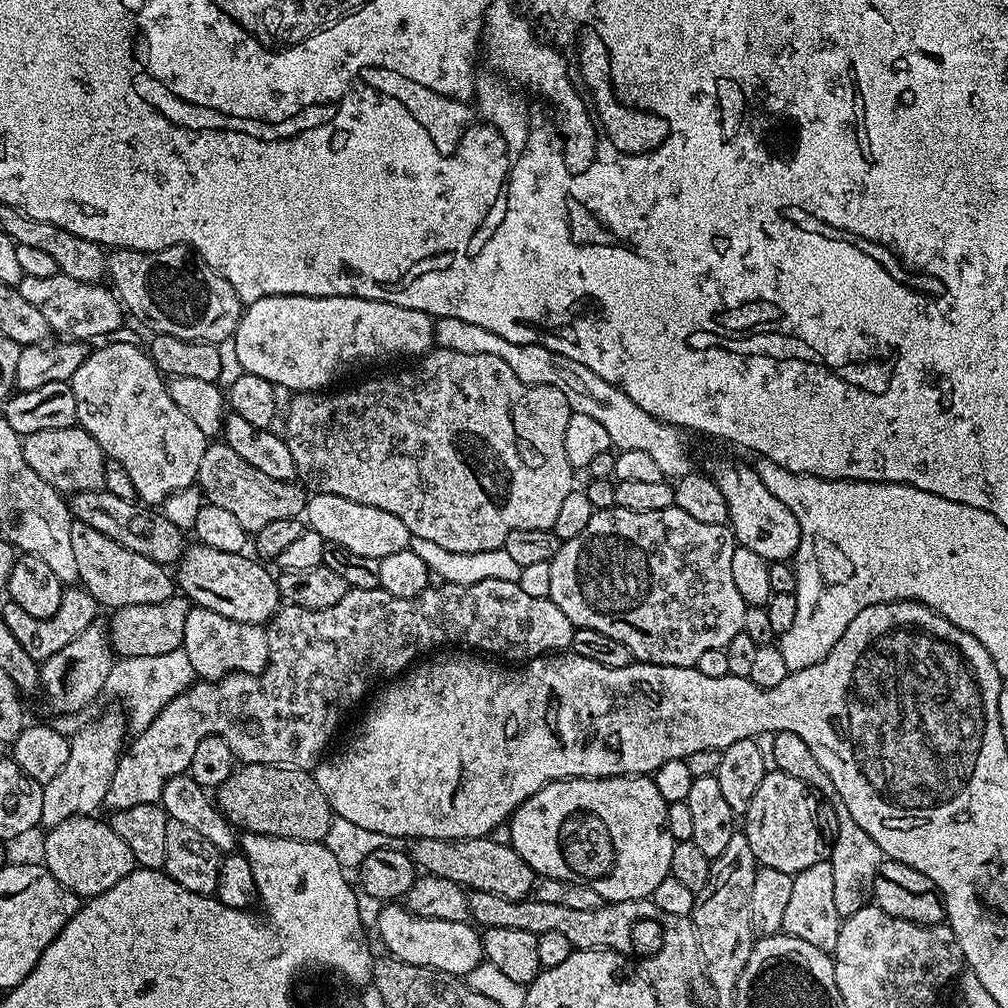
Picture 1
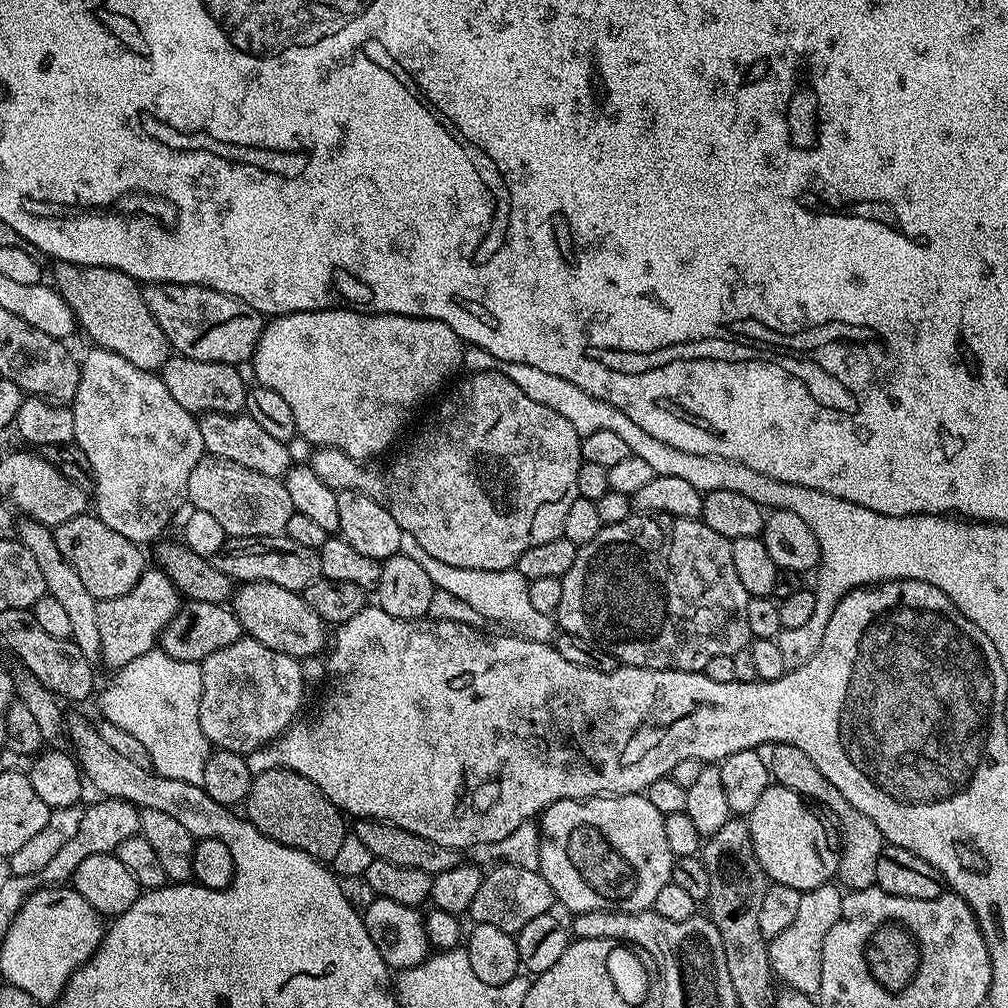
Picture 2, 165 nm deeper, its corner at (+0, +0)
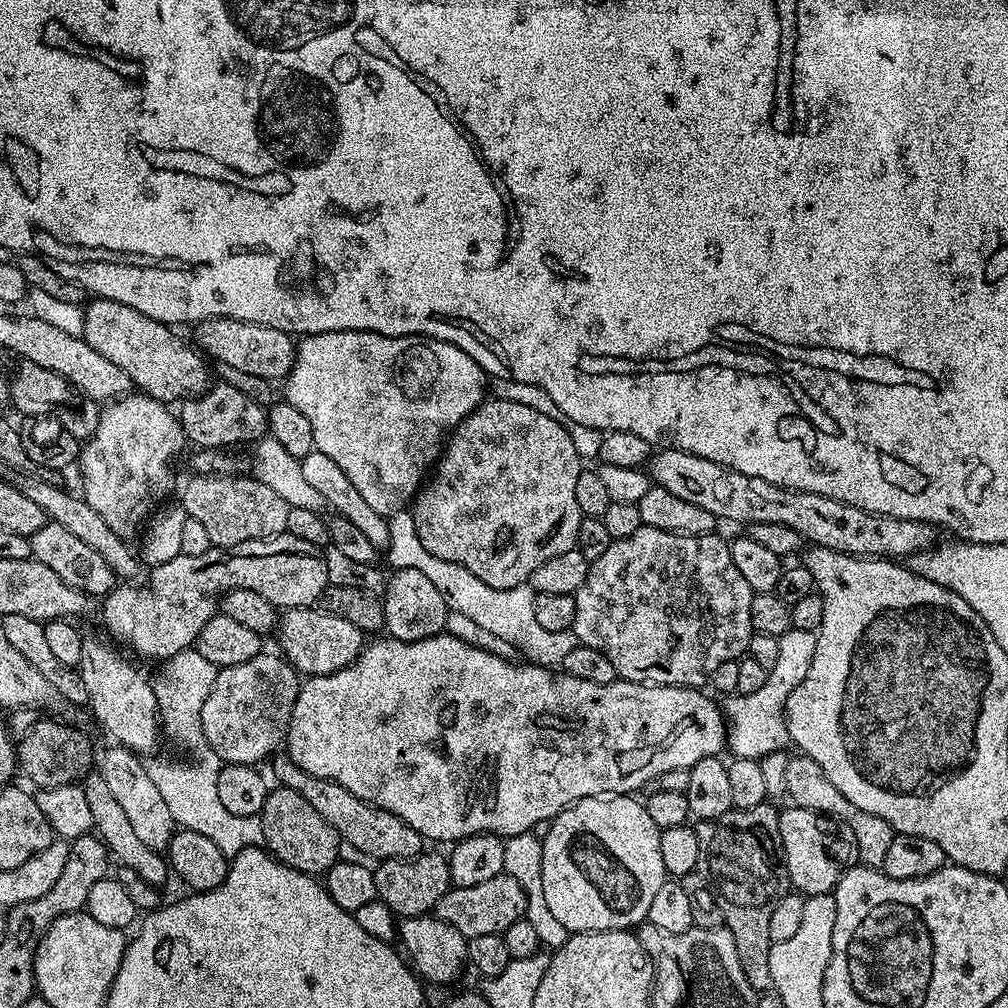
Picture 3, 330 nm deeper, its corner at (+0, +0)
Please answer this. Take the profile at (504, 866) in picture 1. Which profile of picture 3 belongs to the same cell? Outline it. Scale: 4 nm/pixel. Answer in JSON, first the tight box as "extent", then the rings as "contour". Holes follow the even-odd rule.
{"extent":[271,754,422,862],"contour":[[[286,754],[277,755],[271,764],[273,774],[280,779],[277,781],[285,788],[298,790],[298,794],[302,794],[302,798],[306,798],[306,802],[310,802],[310,806],[314,806],[314,810],[318,810],[318,814],[322,814],[322,818],[326,818],[330,826],[334,826],[341,841],[372,855],[377,862],[405,860],[411,856],[421,855],[422,837],[409,824],[402,822],[402,818],[350,794],[350,790],[346,790],[346,786],[338,786],[338,782],[306,774],[306,770],[299,768]]]}

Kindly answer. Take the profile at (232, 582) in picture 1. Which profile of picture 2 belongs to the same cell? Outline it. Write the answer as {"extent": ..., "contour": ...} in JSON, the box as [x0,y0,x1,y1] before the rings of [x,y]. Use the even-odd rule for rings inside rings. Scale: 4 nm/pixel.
{"extent":[230,580,325,658],"contour":[[[249,580],[235,589],[230,607],[245,633],[251,639],[262,642],[262,646],[270,646],[270,650],[297,658],[316,656],[320,651],[325,651],[324,620],[318,618],[310,606],[306,606],[299,592],[282,590],[282,586],[274,586],[270,582]]]}

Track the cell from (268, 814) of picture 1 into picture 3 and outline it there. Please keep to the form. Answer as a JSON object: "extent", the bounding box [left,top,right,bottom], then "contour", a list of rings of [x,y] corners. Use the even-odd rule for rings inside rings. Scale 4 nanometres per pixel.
{"extent":[259,786,340,874],"contour":[[[283,786],[271,789],[259,814],[264,831],[264,844],[280,863],[290,866],[299,872],[324,874],[340,860],[340,835],[298,794],[298,790],[290,790]]]}

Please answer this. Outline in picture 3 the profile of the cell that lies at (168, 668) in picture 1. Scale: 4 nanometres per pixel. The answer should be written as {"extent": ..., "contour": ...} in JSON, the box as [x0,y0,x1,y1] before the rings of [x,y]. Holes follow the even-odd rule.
{"extent":[147,647,264,858],"contour":[[[193,647],[171,657],[161,665],[162,670],[153,679],[153,688],[157,711],[165,737],[180,747],[194,750],[192,759],[186,762],[160,760],[147,765],[154,786],[169,807],[171,817],[179,827],[194,830],[210,838],[216,846],[231,858],[244,848],[259,847],[264,844],[264,831],[259,815],[233,815],[218,797],[218,774],[223,762],[216,752],[209,748],[202,730],[202,706],[214,686],[214,678],[219,669],[216,664],[207,661]]]}

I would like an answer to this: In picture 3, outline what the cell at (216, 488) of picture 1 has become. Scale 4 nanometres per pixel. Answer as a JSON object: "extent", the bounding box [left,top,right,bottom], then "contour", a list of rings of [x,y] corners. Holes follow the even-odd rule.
{"extent":[182,474,288,548],"contour":[[[196,474],[184,488],[182,507],[188,511],[188,518],[202,522],[210,534],[210,542],[218,548],[229,548],[238,542],[269,540],[284,532],[288,503],[270,486],[261,480],[248,476],[212,476]]]}

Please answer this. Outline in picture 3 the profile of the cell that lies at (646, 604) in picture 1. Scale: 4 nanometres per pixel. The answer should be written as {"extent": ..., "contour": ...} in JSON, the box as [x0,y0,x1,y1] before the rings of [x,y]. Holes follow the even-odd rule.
{"extent":[570,526,754,689],"contour":[[[641,526],[638,530],[634,530],[634,534],[630,534],[630,538],[612,541],[610,550],[605,550],[602,558],[589,563],[586,582],[574,595],[576,605],[574,606],[574,622],[570,631],[576,635],[579,643],[590,646],[594,650],[602,650],[602,654],[610,658],[610,663],[613,664],[619,679],[633,680],[635,684],[673,684],[683,688],[703,689],[711,681],[714,670],[722,666],[722,662],[739,660],[747,653],[748,643],[753,634],[750,626],[750,602],[754,593],[746,582],[746,578],[738,574],[738,566],[734,566],[731,543],[727,539],[724,541],[720,534],[679,536],[666,530]]]}

